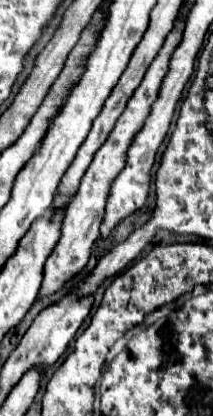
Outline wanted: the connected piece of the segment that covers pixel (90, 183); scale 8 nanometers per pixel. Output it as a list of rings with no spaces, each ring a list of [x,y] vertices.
[[[175,20],[175,26],[171,30],[171,34],[167,36],[159,56],[153,60],[153,64],[149,66],[143,82],[139,84],[139,88],[135,90],[135,94],[131,96],[131,100],[127,102],[125,112],[121,114],[121,118],[117,120],[115,128],[111,130],[109,138],[105,140],[105,144],[97,150],[89,170],[85,172],[81,186],[73,198],[73,202],[65,208],[65,218],[61,222],[61,236],[53,248],[53,252],[49,254],[49,260],[45,262],[45,270],[43,270],[43,282],[39,288],[37,298],[47,298],[51,294],[55,294],[57,290],[61,290],[71,278],[75,278],[89,262],[91,256],[91,246],[97,240],[97,232],[101,226],[101,216],[105,212],[105,196],[109,196],[109,184],[113,182],[113,176],[117,176],[117,172],[121,170],[121,164],[125,164],[125,148],[129,148],[129,140],[133,140],[133,132],[137,132],[137,128],[141,128],[141,120],[145,120],[157,92],[161,86],[161,80],[167,72],[169,66],[169,56],[173,54],[173,48],[177,48],[177,44],[181,42],[183,36],[183,28],[185,22],[183,20]]]

